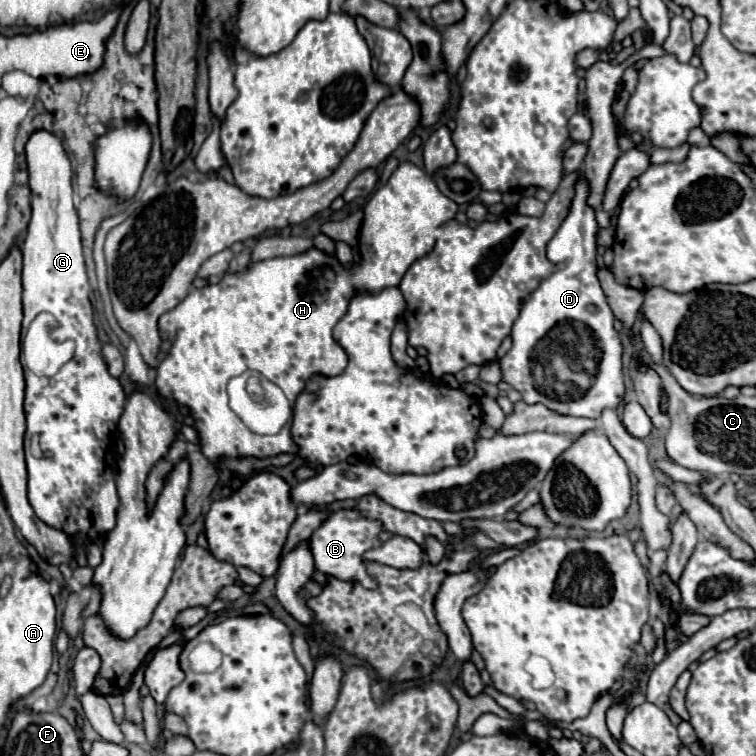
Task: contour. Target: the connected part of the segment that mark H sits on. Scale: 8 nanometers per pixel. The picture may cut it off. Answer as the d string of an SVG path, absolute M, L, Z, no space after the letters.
M403 162L403 164L399 164L399 170L395 170L395 172L391 174L391 178L387 180L387 184L374 192L364 206L363 212L363 221L359 231L359 235L361 235L359 236L359 251L361 251L360 253L362 256L359 262L355 262L351 264L351 266L343 266L343 264L339 264L339 260L337 260L335 256L325 254L325 252L319 250L319 248L309 248L307 252L301 252L301 254L295 254L295 256L279 256L279 258L257 260L257 262L253 262L251 266L247 266L243 272L225 272L223 278L221 278L221 282L217 282L217 284L207 284L207 286L203 286L203 288L199 288L199 290L191 290L191 292L185 296L183 302L179 302L173 310L165 312L165 314L159 318L161 338L163 338L163 340L171 340L173 344L171 344L171 350L167 352L165 360L159 362L159 366L157 366L157 380L155 380L157 392L159 392L165 400L175 400L177 404L183 404L183 406L187 406L187 408L191 410L191 414L193 414L193 418L195 418L195 430L197 430L197 434L199 434L199 448L201 448L201 452L211 460L213 466L219 466L221 458L245 458L245 456L269 458L269 456L277 456L277 454L283 454L283 452L285 452L285 454L297 454L297 444L295 444L293 438L291 438L291 426L289 426L289 424L283 426L283 430L281 430L279 434L275 434L275 436L257 436L257 434L249 432L245 424L241 424L241 420L237 418L237 414L229 408L229 398L227 398L227 382L229 382L229 378L239 376L239 374L243 374L245 370L257 370L257 372L261 372L263 376L267 376L271 382L275 382L275 384L285 392L285 396L289 398L289 402L295 402L297 396L303 392L305 382L307 382L313 374L325 374L325 376L337 376L337 374L341 374L341 372L345 370L347 356L345 356L343 348L333 340L333 326L337 324L337 320L341 320L341 316L345 316L349 300L351 300L355 294L363 292L363 290L367 290L367 294L377 294L377 292L381 292L383 288L399 286L403 274L409 270L409 266L411 266L415 260L427 256L427 254L433 250L433 246L435 246L435 230L437 230L441 224L445 224L445 222L449 222L449 220L455 218L455 214L457 214L457 204L439 192L439 188L433 184L433 180L429 178L427 172L423 174L423 170L417 168L415 164Z

